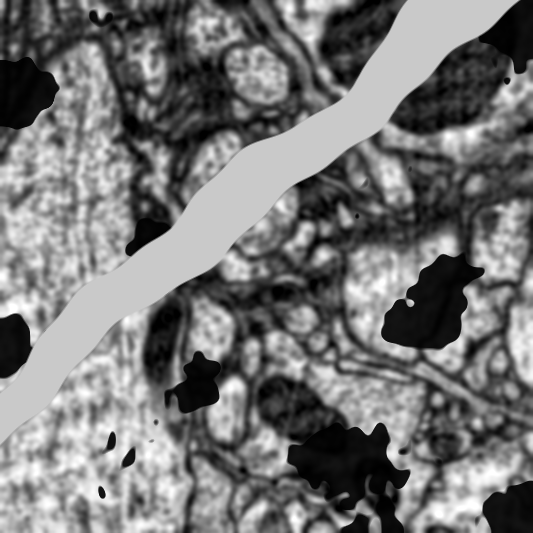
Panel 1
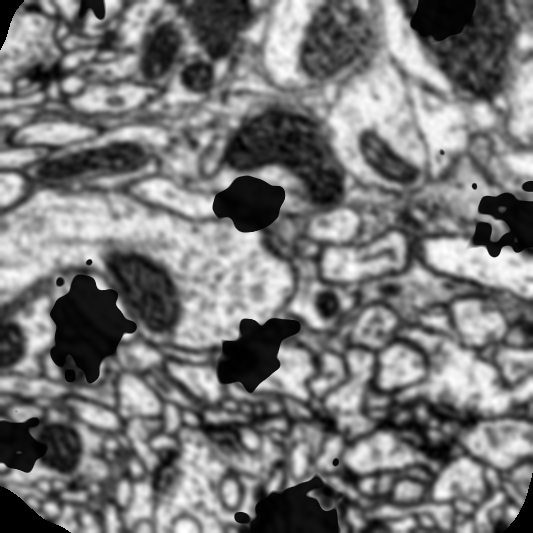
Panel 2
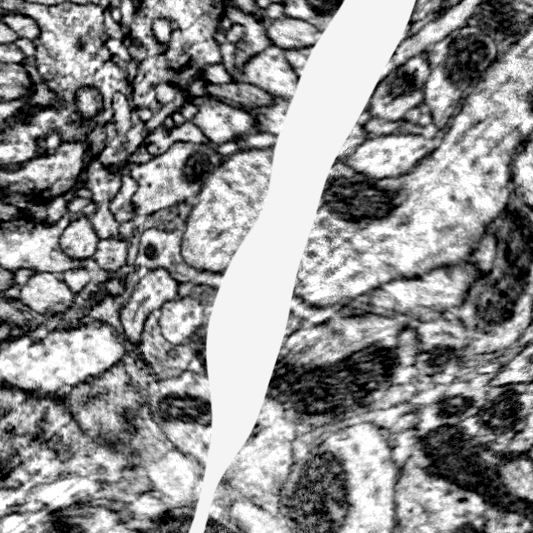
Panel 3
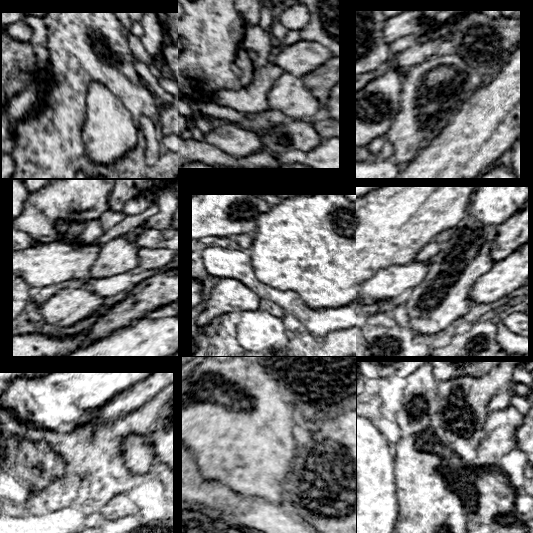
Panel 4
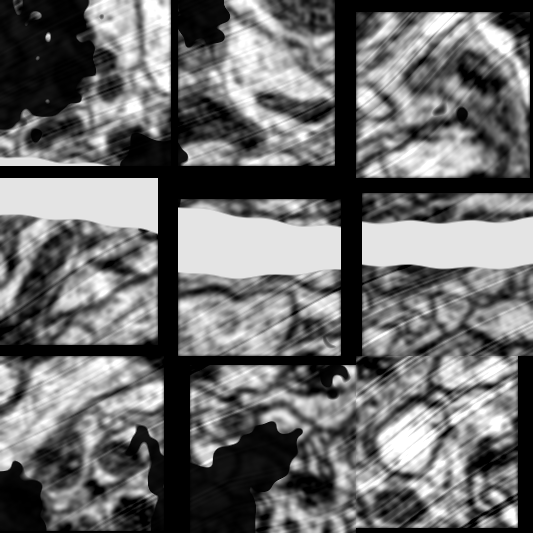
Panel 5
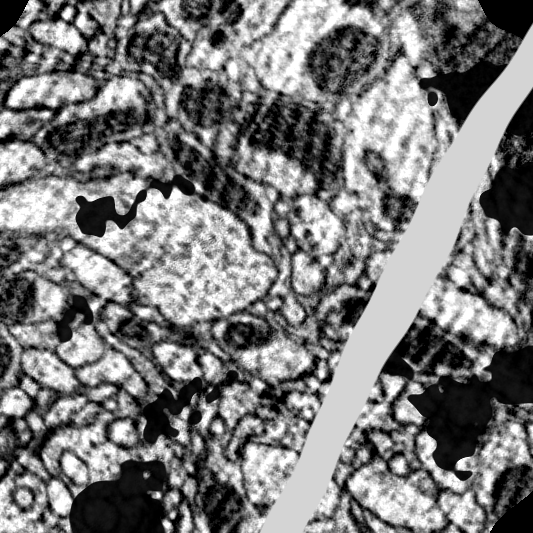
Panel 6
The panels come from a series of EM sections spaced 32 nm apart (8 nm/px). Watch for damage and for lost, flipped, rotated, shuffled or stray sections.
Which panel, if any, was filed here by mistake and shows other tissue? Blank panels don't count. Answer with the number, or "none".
1

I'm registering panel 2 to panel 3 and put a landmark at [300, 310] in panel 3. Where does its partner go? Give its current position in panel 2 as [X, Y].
[272, 232]

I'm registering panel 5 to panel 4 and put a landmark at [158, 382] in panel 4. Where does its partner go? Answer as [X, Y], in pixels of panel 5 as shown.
[367, 148]

